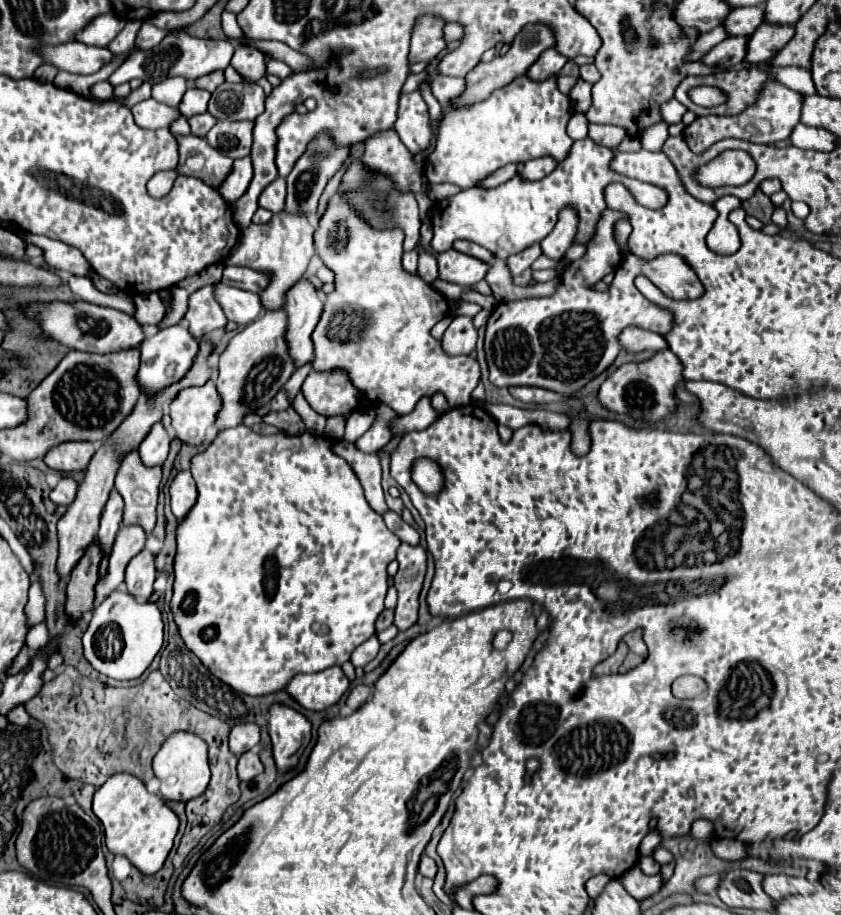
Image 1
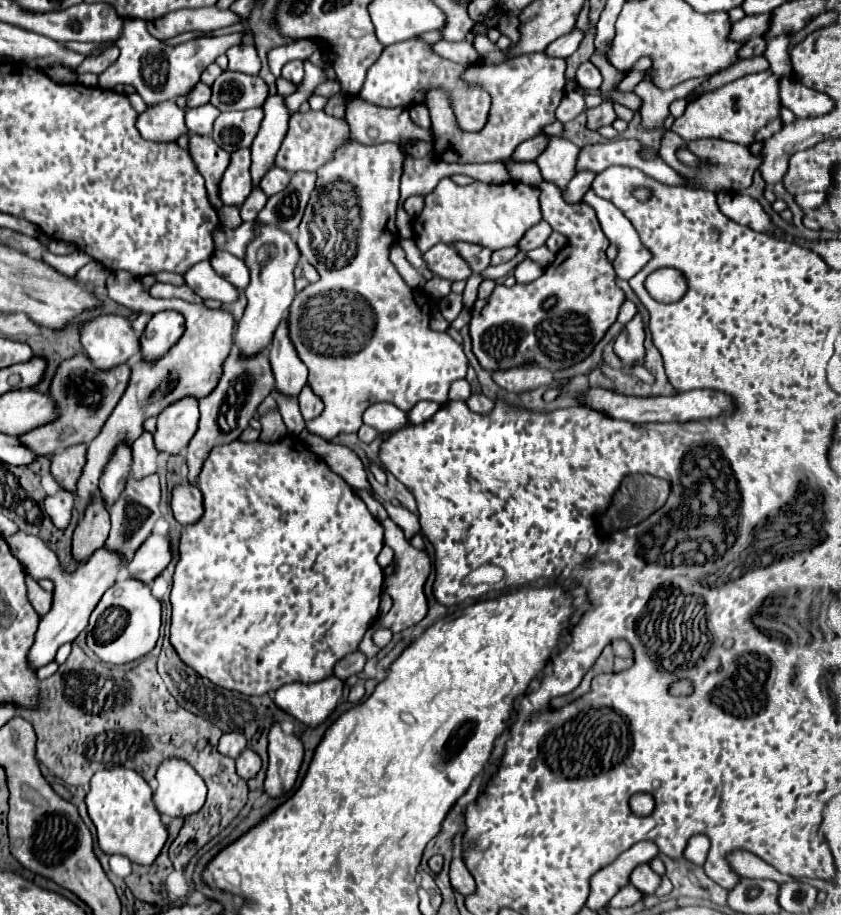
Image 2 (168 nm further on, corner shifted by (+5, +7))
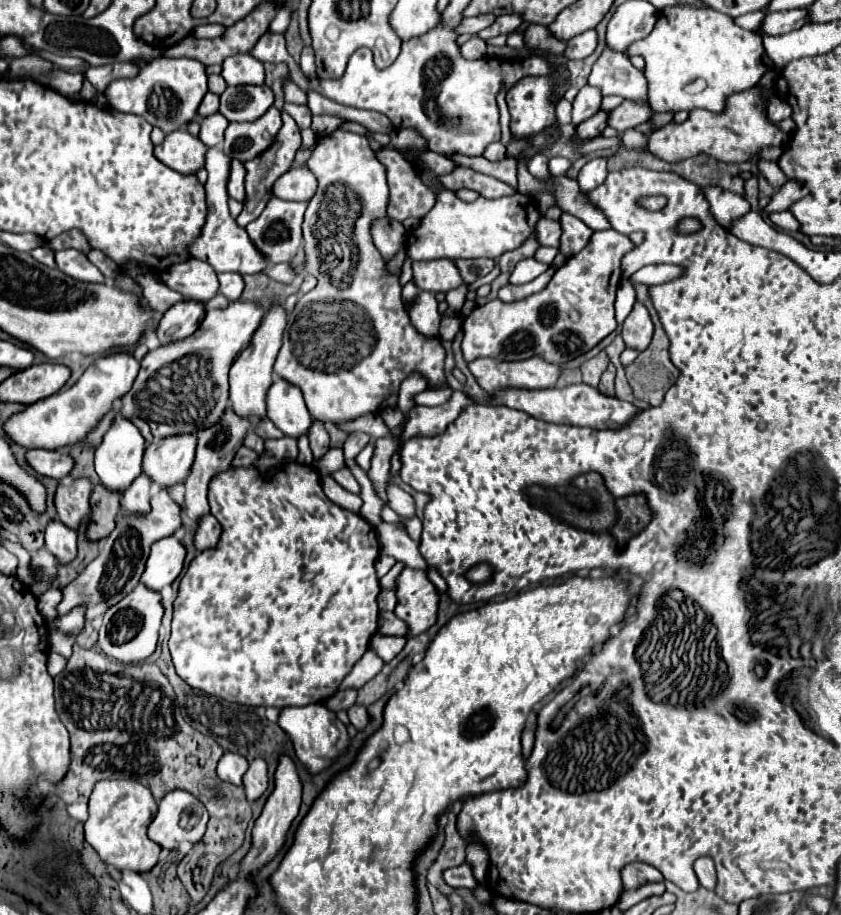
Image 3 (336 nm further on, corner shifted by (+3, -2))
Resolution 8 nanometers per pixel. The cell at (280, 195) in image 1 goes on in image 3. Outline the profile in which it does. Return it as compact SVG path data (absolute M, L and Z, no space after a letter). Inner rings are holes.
M293 165L275 181L273 195L285 201L309 201L317 191L317 179L307 165Z

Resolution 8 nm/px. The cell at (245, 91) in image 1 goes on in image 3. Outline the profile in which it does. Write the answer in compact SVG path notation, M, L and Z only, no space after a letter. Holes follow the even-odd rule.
M237 85L223 91L219 113L229 121L255 121L271 105L273 91L267 85Z

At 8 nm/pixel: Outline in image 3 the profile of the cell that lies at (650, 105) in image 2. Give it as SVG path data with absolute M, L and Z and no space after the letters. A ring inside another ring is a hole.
M605 47L595 61L589 83L601 89L601 95L621 95L625 99L647 99L647 79L643 71L631 65L625 55Z

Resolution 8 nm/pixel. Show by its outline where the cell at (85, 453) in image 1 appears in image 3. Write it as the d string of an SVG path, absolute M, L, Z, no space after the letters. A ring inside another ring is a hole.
M75 479L71 485L59 485L55 495L59 521L77 531L81 521L91 515L89 497L91 497L91 483L87 479Z

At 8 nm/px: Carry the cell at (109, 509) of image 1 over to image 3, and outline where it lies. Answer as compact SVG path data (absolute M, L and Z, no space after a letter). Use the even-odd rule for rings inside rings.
M117 413L113 417L109 431L103 435L103 441L95 449L95 471L101 479L101 483L105 487L111 487L111 491L119 491L119 493L125 491L133 483L133 479L141 475L143 451L145 451L145 439L143 439L141 431L129 419L125 419L121 413Z

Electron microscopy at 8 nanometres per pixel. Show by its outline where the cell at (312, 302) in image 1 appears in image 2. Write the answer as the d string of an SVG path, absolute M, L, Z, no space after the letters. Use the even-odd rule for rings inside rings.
M287 314L273 334L269 360L271 360L271 368L275 376L275 388L283 394L297 396L307 382L307 366L301 362L301 358L297 358L297 350L289 336Z

